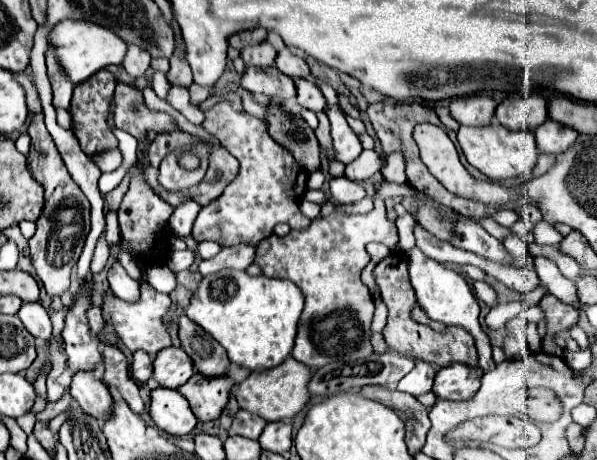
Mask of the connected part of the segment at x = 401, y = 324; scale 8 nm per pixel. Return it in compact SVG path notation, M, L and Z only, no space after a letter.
M392 252L388 258L384 258L374 268L374 278L376 278L376 284L380 288L382 300L388 306L388 322L386 322L382 336L384 336L384 342L388 344L390 350L404 354L404 356L410 356L410 358L416 358L416 360L436 364L440 368L450 366L454 362L476 366L478 354L476 354L474 338L464 328L448 326L446 332L436 332L430 326L418 324L412 318L414 294L412 294L412 286L410 286L410 278L408 278L408 256L404 252Z

